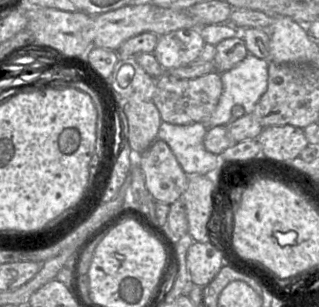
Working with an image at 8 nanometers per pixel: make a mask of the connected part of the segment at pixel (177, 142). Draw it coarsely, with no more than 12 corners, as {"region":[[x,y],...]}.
{"region":[[162,121],[168,144],[188,176],[205,176],[222,163],[204,146],[207,125]]}

